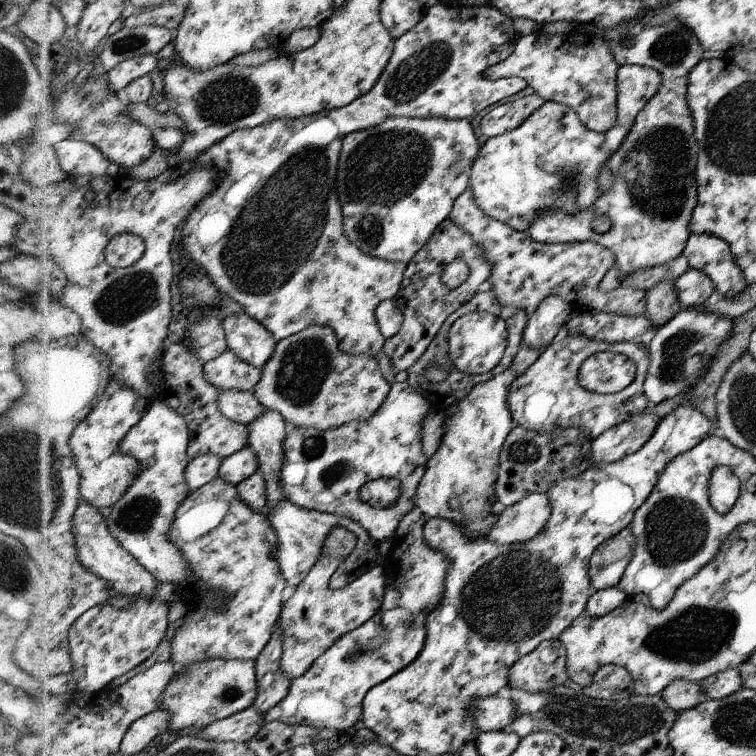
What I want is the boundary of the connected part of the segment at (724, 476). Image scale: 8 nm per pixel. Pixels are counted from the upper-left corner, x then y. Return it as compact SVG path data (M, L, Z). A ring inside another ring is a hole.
M719 467L716 468L711 476L710 483L710 502L715 508L715 512L726 515L731 512L739 499L739 479L731 472L731 468Z

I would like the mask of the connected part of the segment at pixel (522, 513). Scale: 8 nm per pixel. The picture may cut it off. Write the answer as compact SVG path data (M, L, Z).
M533 493L512 507L498 510L495 526L486 539L500 545L534 539L547 526L552 508L546 493Z

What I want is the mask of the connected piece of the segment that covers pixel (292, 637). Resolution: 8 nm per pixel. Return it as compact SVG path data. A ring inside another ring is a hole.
M341 527L334 528L325 539L318 563L286 597L280 620L285 649L281 664L289 681L306 674L330 646L334 646L348 632L362 627L382 607L383 596L386 594L386 570L382 566L373 567L342 589L332 589L330 586L334 572L356 544L354 534Z

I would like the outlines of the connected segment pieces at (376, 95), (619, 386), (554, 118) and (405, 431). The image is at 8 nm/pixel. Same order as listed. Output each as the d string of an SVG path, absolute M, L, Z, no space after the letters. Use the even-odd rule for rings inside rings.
M440 2L426 9L420 22L396 40L389 64L371 91L326 115L334 116L340 141L348 134L366 131L392 117L474 118L488 106L527 87L523 80L491 80L485 76L490 68L512 55L517 41L512 20L491 3L464 8Z
M600 351L584 362L578 383L591 392L608 395L624 391L637 374L633 361L619 353Z
M622 65L618 71L617 122L604 133L592 131L582 124L579 116L568 106L553 101L546 101L519 128L504 135L490 137L476 158L470 177L470 190L475 201L484 213L492 219L508 224L516 231L524 231L535 222L535 216L544 209L561 209L569 215L594 206L602 195L597 182L598 172L620 147L623 140L634 127L636 116L644 106L658 95L662 86L662 74L656 68L643 65Z
M406 381L394 382L383 407L366 421L345 423L328 431L291 426L288 428L285 441L285 464L281 473L287 500L307 510L329 513L355 521L375 542L390 540L402 518L415 507L414 498L418 494L418 486L426 475L429 460L423 454L422 426L430 410L427 398L415 392ZM380 478L398 480L400 495L391 506L375 508L362 500L360 490L368 482Z

